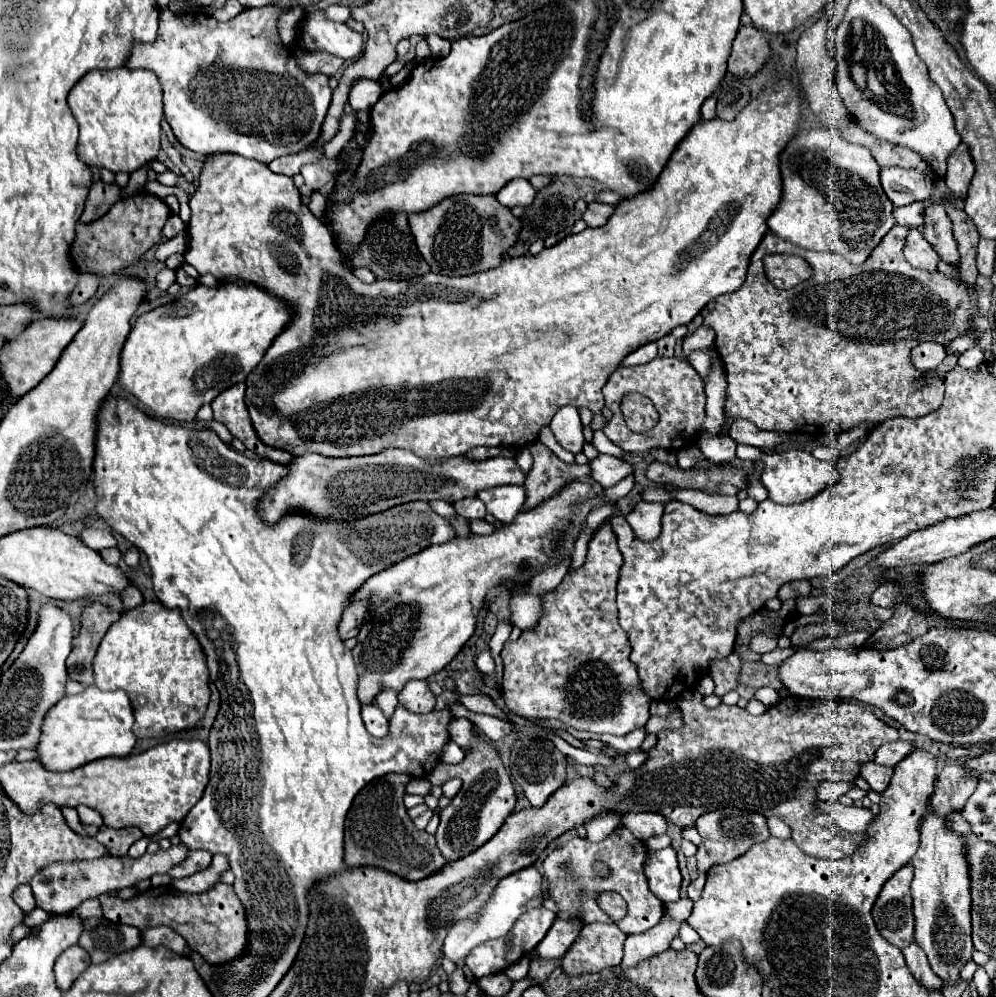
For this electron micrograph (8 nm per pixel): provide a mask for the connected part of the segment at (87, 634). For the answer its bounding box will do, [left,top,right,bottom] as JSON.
[66,601,120,685]

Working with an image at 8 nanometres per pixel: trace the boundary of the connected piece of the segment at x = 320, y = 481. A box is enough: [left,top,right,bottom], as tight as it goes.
[260,449,526,523]

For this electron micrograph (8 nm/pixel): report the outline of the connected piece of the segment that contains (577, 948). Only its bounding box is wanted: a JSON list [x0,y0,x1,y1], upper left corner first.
[562,923,626,975]

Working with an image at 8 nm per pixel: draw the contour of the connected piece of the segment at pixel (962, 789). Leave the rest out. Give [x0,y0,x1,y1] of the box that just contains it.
[930,763,976,813]

